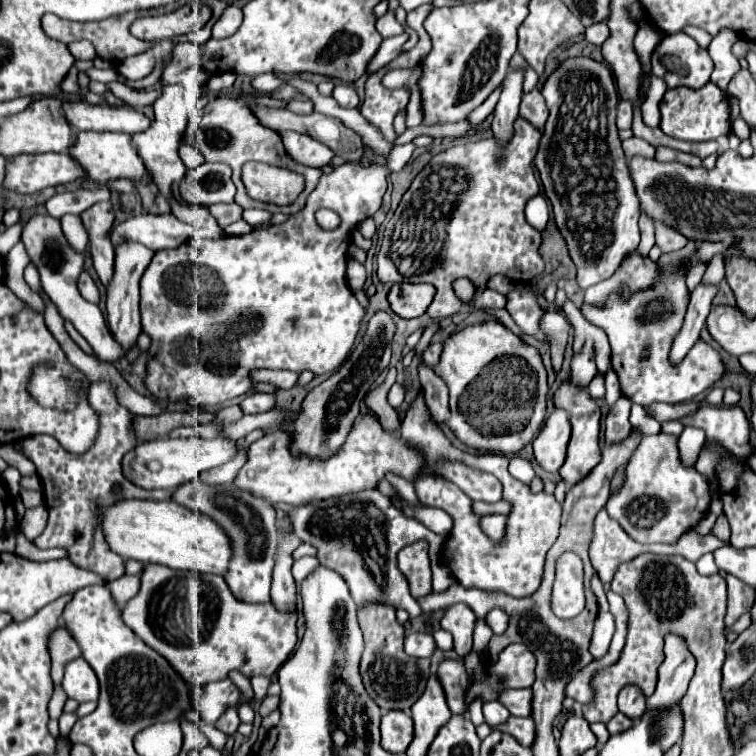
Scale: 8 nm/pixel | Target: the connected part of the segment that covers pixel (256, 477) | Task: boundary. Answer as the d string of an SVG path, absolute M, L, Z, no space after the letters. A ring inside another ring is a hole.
M367 415L353 425L343 449L329 461L313 461L307 457L293 459L289 453L289 441L289 433L265 433L249 447L247 461L233 483L245 489L245 493L253 493L253 497L261 497L269 503L303 505L307 501L337 497L359 489L373 489L387 471L395 471L409 481L425 471L425 461L417 451L409 449L401 439L395 441L393 435L381 429L377 419Z

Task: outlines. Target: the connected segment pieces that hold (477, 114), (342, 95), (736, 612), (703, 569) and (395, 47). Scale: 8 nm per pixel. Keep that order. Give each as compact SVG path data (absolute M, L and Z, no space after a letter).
M501 87L499 89L495 89L493 93L491 93L491 97L489 99L485 99L485 103L481 103L473 113L469 113L469 121L473 123L473 125L479 125L479 123L483 123L493 111L495 111L495 105L497 105L497 97L501 95Z
M337 85L335 91L333 91L333 97L337 99L337 103L341 107L357 107L361 103L357 91L353 87L349 87L349 85Z
M727 575L725 579L727 579L727 589L729 589L725 625L735 625L735 621L753 607L755 589L751 585L745 585L745 581L741 581L733 575Z
M713 553L703 555L695 565L697 565L697 571L699 571L701 575L713 575L713 573L717 573L717 567L715 567L715 563L713 563Z
M401 33L401 35L397 35L397 37L383 39L381 49L375 53L373 61L369 61L369 65L367 65L367 75L377 73L377 71L383 69L387 63L391 63L393 59L397 59L397 57L403 53L405 41L407 41L407 33Z

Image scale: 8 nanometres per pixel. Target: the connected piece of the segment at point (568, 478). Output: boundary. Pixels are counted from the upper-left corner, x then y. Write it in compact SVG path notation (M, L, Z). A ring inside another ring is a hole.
M569 379L561 381L561 385L553 393L553 405L557 409L565 409L569 413L573 433L571 433L571 441L569 441L569 449L567 449L567 459L565 459L563 467L559 469L559 473L565 483L575 485L577 481L581 481L581 477L585 477L601 461L601 447L599 447L601 409L595 405L595 401L591 399L587 389L577 389Z

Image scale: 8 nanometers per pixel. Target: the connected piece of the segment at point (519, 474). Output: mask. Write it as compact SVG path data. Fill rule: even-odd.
M513 457L513 459L509 461L509 473L511 473L515 479L519 479L521 483L531 483L531 479L535 477L531 463L529 463L527 459L521 459L521 457Z

